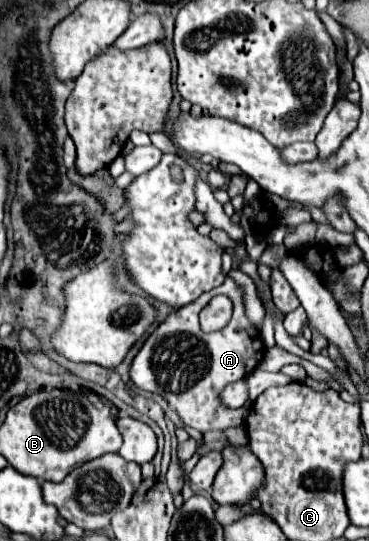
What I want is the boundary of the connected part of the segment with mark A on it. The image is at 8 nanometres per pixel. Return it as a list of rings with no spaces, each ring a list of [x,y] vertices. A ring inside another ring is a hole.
[[[227,277],[221,287],[207,291],[189,307],[173,309],[167,319],[159,323],[159,327],[145,339],[143,347],[131,363],[129,375],[139,389],[163,395],[187,427],[207,433],[213,429],[239,427],[245,423],[245,411],[223,407],[219,393],[225,385],[245,379],[257,367],[261,357],[263,341],[259,331],[245,317],[243,291],[231,277]],[[219,293],[233,301],[233,317],[221,331],[205,333],[199,327],[199,311],[211,301],[211,297]]]

